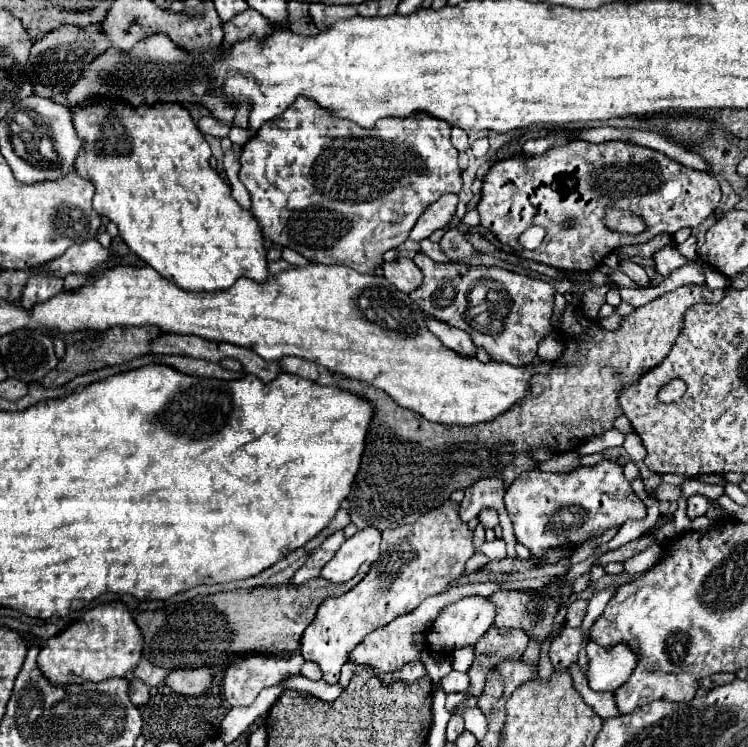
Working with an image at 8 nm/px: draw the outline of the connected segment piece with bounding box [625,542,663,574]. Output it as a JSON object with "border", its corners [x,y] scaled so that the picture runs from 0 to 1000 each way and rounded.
{"border":[[[870,728],[862,739],[857,739],[854,744],[844,747],[836,752],[836,766],[838,768],[846,768],[846,766],[860,766],[865,760],[870,760],[881,747],[886,744],[886,731],[884,728]]]}

